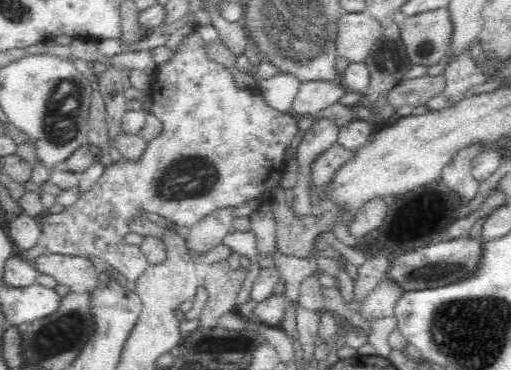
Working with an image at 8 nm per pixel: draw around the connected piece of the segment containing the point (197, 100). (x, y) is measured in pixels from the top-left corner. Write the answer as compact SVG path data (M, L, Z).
M192 32L186 36L177 45L174 55L166 61L166 64L158 66L158 73L153 75L152 89L150 97L152 98L151 113L162 122L162 133L147 143L146 151L137 160L121 159L117 163L113 163L110 166L106 166L102 172L102 176L90 187L86 193L79 195L78 200L74 205L62 211L62 213L54 213L51 215L46 213L40 218L36 218L41 225L42 230L42 243L46 245L46 252L50 254L68 255L72 257L80 256L89 258L94 255L98 259L104 259L105 263L115 269L121 277L125 277L128 281L136 281L149 266L147 259L142 256L141 249L133 244L128 244L124 237L130 233L130 227L128 224L130 221L142 218L141 209L145 212L157 214L164 220L168 220L171 224L178 225L182 230L186 230L188 227L192 227L194 224L198 224L204 217L207 217L210 213L222 209L224 207L238 208L243 204L256 200L259 203L266 203L272 199L269 197L270 192L276 189L280 183L281 175L285 169L287 161L284 160L283 155L286 153L286 149L290 147L292 139L299 131L295 117L286 115L280 111L268 106L263 95L255 95L249 88L240 89L236 86L234 80L234 73L230 72L226 67L223 67L220 63L215 63L208 52L206 52L206 42L202 39L198 32Z

